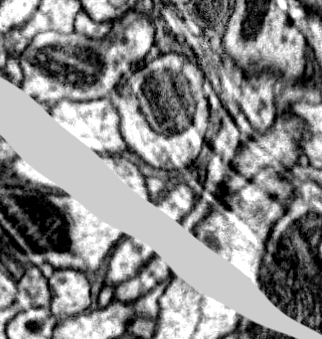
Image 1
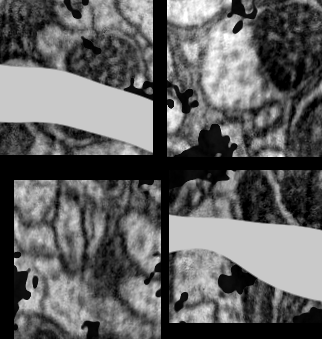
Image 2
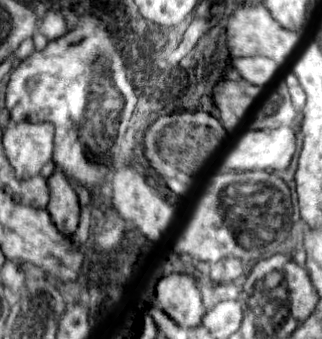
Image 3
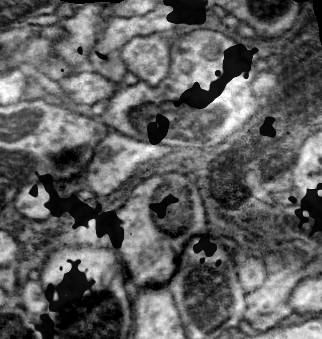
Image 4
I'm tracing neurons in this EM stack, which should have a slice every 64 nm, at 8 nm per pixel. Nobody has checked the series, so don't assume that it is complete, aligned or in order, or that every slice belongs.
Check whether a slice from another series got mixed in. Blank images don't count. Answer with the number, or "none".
none

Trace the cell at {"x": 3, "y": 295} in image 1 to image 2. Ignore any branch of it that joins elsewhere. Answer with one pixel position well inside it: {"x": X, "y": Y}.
{"x": 277, "y": 138}

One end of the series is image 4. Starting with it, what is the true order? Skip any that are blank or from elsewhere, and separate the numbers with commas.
4, 3, 2, 1

